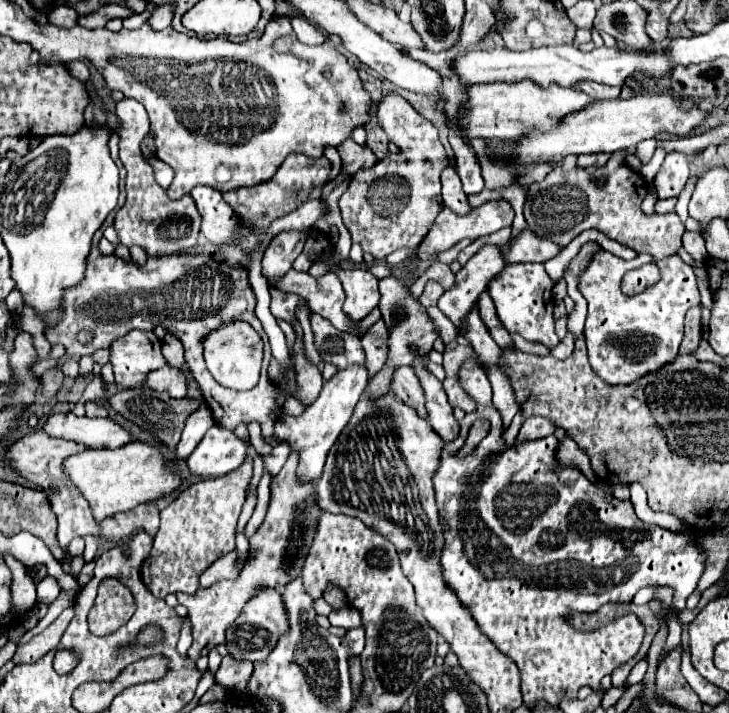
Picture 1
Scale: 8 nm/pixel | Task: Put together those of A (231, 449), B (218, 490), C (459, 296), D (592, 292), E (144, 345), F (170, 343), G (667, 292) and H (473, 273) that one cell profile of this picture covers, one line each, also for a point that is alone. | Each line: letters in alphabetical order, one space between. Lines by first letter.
A
B
C H
D G
E
F

